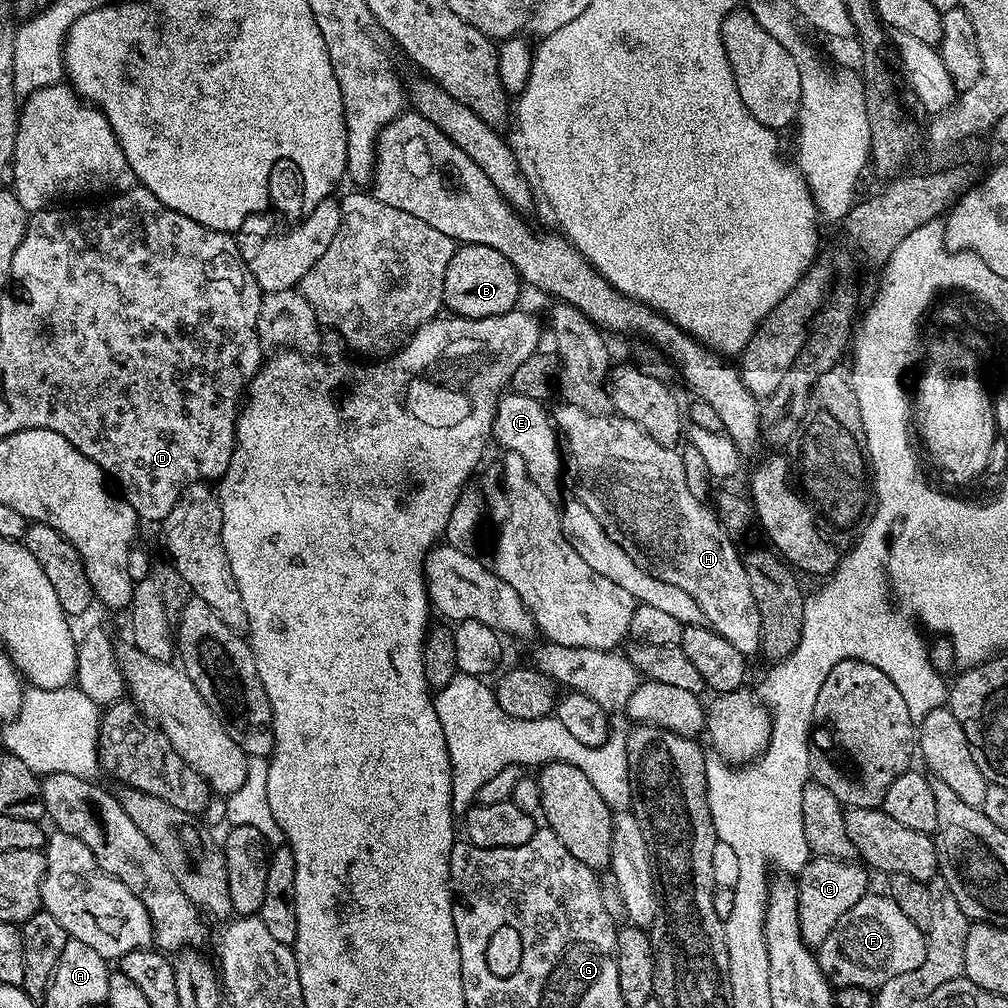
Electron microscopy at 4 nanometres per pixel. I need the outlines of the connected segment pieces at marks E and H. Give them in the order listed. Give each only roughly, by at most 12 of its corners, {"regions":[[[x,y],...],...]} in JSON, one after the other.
{"regions":[[[514,391],[494,406],[492,434],[556,498],[561,461],[532,460],[556,438],[543,403]],[[561,403],[575,499],[762,648],[741,553],[680,452],[622,415]]]}

